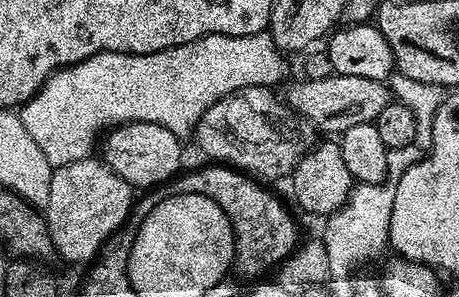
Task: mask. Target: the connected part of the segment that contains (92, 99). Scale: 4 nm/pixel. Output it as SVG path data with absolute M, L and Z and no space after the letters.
M263 33L263 42L255 34L255 42L249 36L218 35L214 40L198 38L189 44L170 46L168 50L152 54L122 54L121 52L101 52L89 56L87 61L72 66L62 66L47 77L47 83L28 102L18 107L21 124L29 131L29 136L37 143L37 148L45 152L45 160L54 168L73 164L82 158L92 157L97 139L108 128L123 126L127 122L148 122L169 128L181 140L187 140L195 133L195 126L201 116L214 102L221 102L245 86L266 84L278 87L278 82L286 83L288 55L276 46L270 33Z

